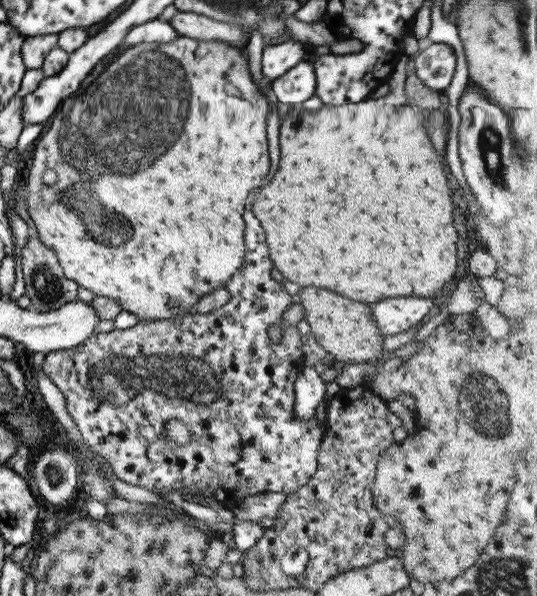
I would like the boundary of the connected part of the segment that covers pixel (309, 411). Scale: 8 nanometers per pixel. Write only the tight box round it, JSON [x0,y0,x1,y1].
[293,367,325,421]

